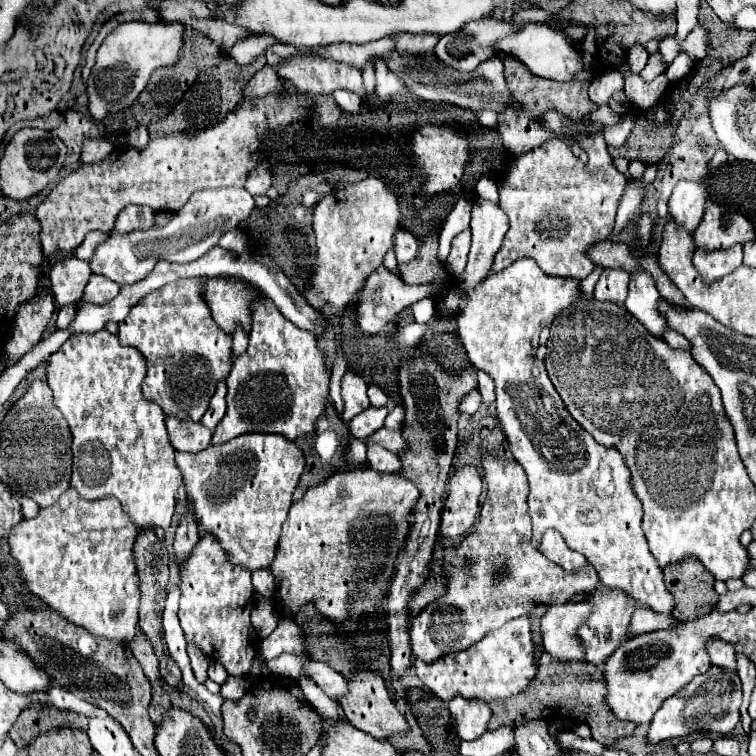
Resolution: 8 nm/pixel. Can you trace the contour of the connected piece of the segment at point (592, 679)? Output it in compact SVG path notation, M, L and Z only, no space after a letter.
M542 653L540 665L538 665L538 675L534 677L532 685L516 695L508 697L504 701L492 701L492 719L488 729L498 729L500 725L510 725L510 727L520 727L522 723L530 719L548 719L554 725L564 725L564 721L572 719L574 723L586 723L592 729L592 737L606 745L612 747L618 739L626 737L624 721L612 719L610 711L604 705L604 677L602 669L596 665L588 665L586 661L558 661L552 659L548 653Z

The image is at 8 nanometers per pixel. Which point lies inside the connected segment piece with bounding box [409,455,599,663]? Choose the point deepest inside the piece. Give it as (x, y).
(498, 547)

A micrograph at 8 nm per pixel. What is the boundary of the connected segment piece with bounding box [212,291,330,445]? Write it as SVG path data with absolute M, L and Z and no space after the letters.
M258 291L252 301L250 345L236 357L226 379L228 411L214 429L212 443L226 443L242 433L282 433L288 439L312 433L314 421L328 403L328 381L330 371L316 347L316 337L288 321L272 299Z

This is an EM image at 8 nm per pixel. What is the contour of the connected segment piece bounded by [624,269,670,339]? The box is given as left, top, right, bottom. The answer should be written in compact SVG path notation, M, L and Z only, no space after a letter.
M640 269L630 277L630 293L624 307L658 339L670 329L666 317L660 313L660 293L652 277Z

